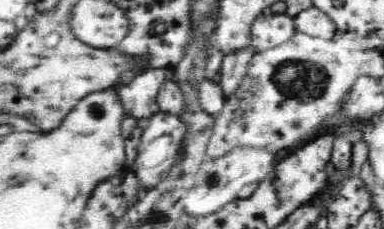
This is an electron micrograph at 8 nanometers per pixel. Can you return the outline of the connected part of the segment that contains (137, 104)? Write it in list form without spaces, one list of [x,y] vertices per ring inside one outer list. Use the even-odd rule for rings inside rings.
[[[163,69],[148,71],[133,82],[133,87],[121,87],[119,89],[120,97],[125,98],[127,106],[131,106],[136,122],[144,122],[154,114],[161,112],[158,105],[158,93],[161,83],[165,81],[161,71]],[[153,75],[159,77],[161,81],[153,79]]]

